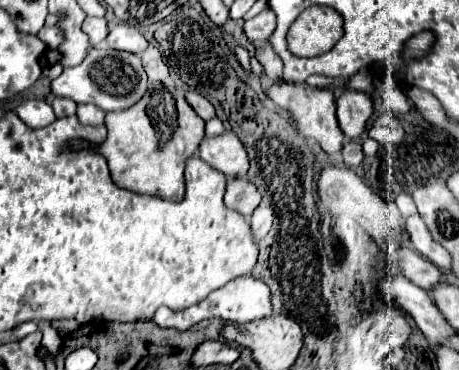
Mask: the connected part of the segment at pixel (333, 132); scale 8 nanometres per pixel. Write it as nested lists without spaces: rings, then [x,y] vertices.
[[[280,82],[280,84],[272,84],[266,90],[266,96],[278,104],[282,110],[288,112],[288,120],[296,122],[296,128],[302,136],[314,138],[320,142],[322,150],[328,154],[338,154],[344,146],[344,134],[338,126],[336,120],[336,102],[334,102],[334,94],[332,90],[326,88],[312,88],[308,84],[288,84],[288,82]]]

